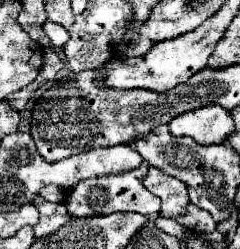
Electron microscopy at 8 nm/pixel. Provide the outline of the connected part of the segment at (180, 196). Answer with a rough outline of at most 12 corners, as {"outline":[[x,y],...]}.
{"outline":[[149,167],[145,187],[161,197],[161,217],[185,213],[187,185]]}

